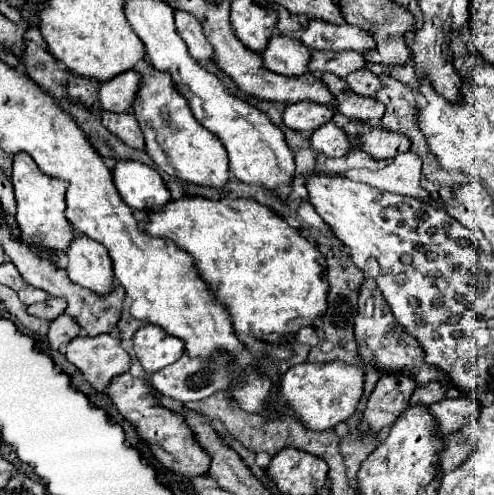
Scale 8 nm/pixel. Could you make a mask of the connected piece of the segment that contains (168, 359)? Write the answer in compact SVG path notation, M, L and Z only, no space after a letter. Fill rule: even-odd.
M143 324L133 336L133 350L137 360L141 362L143 370L153 374L183 356L181 340L161 332L161 328L153 324Z

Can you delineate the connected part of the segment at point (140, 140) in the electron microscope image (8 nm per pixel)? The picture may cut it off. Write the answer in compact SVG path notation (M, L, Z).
M103 112L103 126L107 126L115 136L119 136L127 146L145 150L145 138L143 138L139 122L133 114Z

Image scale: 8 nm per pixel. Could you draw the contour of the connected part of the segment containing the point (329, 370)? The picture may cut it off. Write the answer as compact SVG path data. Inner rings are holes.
M327 362L327 364L297 364L281 376L281 396L289 410L293 410L303 424L313 430L333 430L339 422L345 422L357 410L363 396L365 370L361 366Z

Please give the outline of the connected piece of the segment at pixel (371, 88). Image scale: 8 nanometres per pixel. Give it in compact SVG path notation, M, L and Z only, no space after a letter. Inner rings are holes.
M361 70L361 72L353 72L345 78L349 82L349 88L361 96L375 96L381 88L383 82L379 80L377 74L373 74L371 70Z

